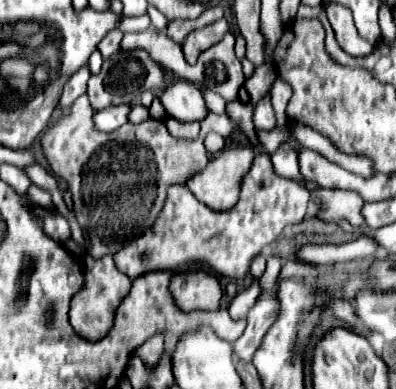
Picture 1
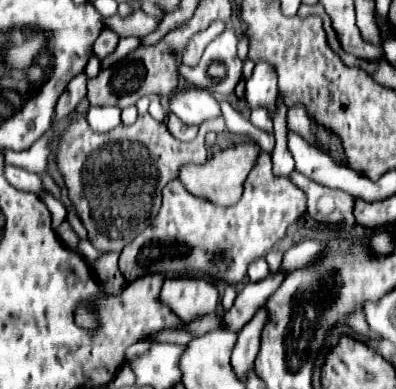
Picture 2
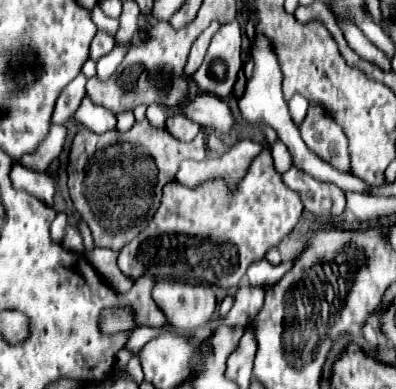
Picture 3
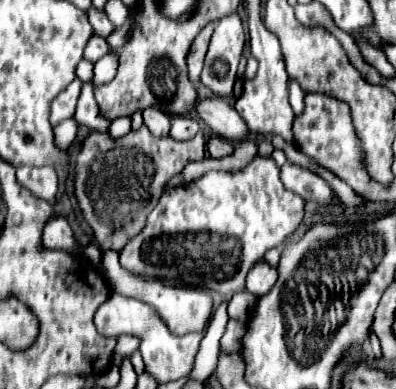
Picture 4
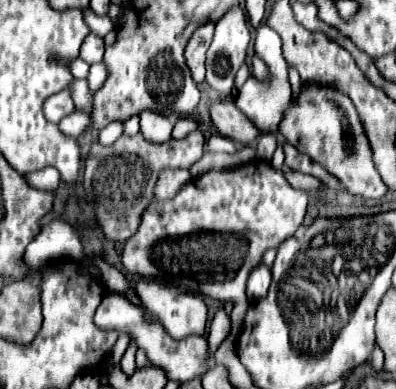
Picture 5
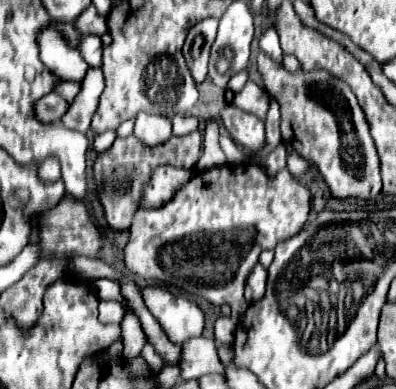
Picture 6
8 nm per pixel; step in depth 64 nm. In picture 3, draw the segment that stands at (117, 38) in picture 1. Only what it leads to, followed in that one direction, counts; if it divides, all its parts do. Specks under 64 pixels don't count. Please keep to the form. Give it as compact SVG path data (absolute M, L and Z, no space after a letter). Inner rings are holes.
M98 30L98 34L94 36L92 44L90 44L90 58L92 60L98 60L102 58L104 54L108 54L112 48L116 46L116 40L112 34L104 32L104 30Z

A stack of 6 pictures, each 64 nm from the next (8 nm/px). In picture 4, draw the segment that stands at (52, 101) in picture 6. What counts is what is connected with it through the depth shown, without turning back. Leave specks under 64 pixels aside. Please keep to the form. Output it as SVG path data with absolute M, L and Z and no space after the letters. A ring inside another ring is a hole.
M76 78L64 92L60 92L56 96L56 100L52 102L52 108L50 108L50 122L54 126L60 124L62 120L74 116L74 110L76 110L78 98L80 98L80 88L82 88L82 80Z

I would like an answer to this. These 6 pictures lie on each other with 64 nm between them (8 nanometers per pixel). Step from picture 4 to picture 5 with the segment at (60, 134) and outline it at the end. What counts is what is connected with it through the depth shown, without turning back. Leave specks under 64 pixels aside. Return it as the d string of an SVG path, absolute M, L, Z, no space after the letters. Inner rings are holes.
M74 110L72 116L66 116L64 120L60 120L58 128L60 128L60 132L62 132L64 136L76 138L76 136L80 136L80 134L86 130L88 124L90 124L90 118L88 118L86 114L82 114L80 110Z

